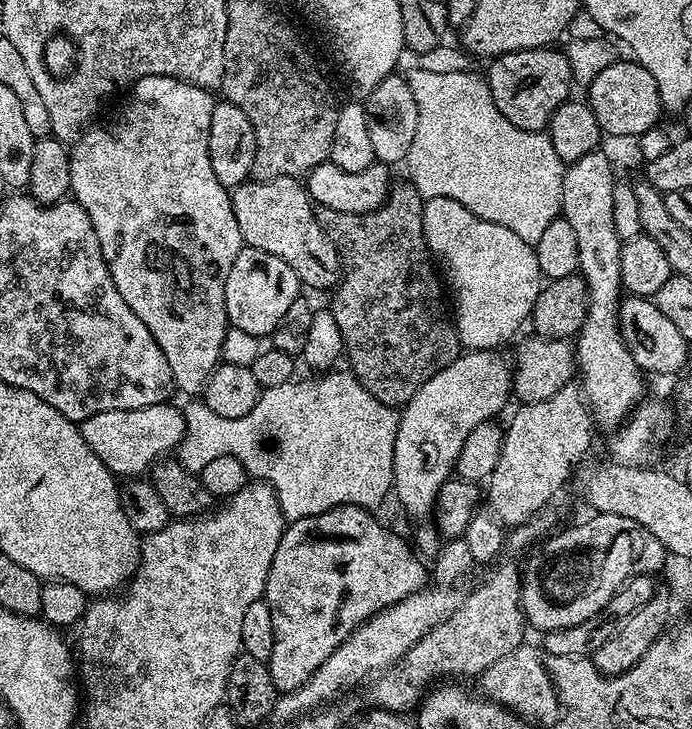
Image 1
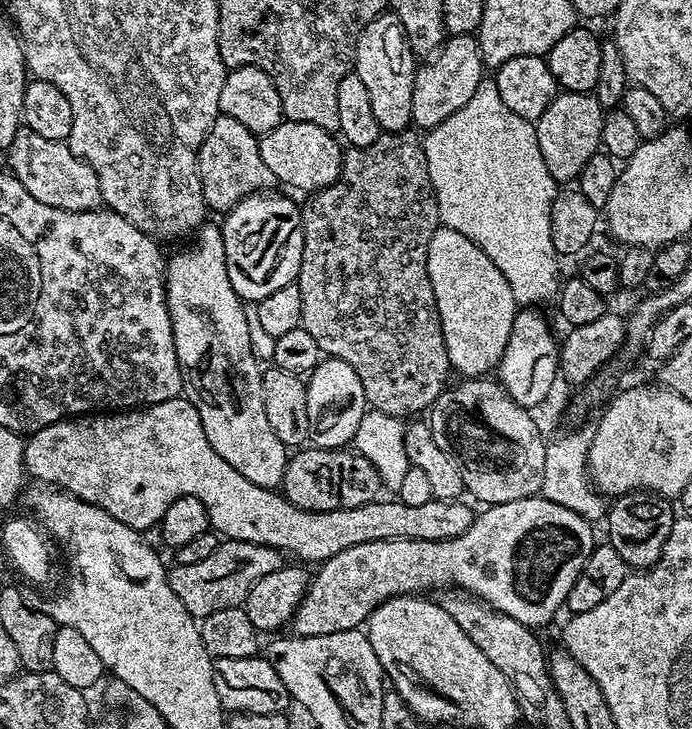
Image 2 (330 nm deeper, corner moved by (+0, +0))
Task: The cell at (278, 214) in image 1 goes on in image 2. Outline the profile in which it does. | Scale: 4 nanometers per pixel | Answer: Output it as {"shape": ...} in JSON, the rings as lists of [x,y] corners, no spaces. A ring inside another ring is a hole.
{"shape":[[[223,114],[217,115],[212,121],[194,157],[194,163],[194,171],[200,175],[204,203],[219,214],[226,214],[240,200],[263,193],[271,189],[268,188],[271,184],[277,183],[276,176],[270,174],[266,162],[262,162],[257,133],[246,130],[242,122],[234,122],[234,118]]]}

